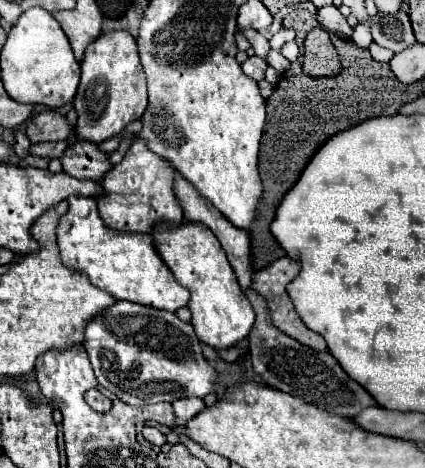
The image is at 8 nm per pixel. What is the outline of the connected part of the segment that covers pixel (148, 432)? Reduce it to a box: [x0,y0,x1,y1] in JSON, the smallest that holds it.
[142,426,166,445]

